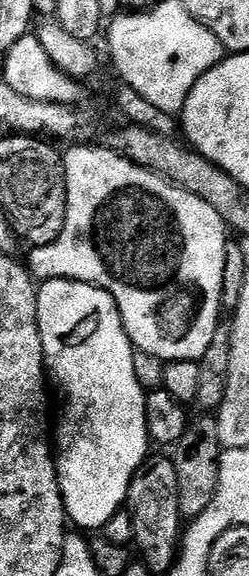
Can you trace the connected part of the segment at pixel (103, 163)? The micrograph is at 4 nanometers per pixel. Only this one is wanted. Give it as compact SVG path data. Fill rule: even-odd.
M96 147L96 149L71 148L73 149L63 153L65 175L67 176L65 227L59 238L53 243L40 245L30 250L29 272L31 276L39 283L64 277L70 281L80 281L101 287L115 297L117 311L121 311L125 331L138 352L157 355L165 363L168 361L202 361L205 351L209 351L209 343L213 343L213 335L217 331L217 327L221 324L219 313L221 314L222 268L227 258L229 240L227 224L221 219L221 215L217 215L217 211L213 211L213 207L209 207L209 203L205 203L205 199L197 199L197 195L189 195L189 191L179 189L176 185L170 185L163 177L158 177L156 173L151 173L148 169L137 167L133 162L125 160L124 157L112 155L108 149L102 147ZM182 289L196 289L197 292L203 293L203 297L171 297L174 293L181 292Z

